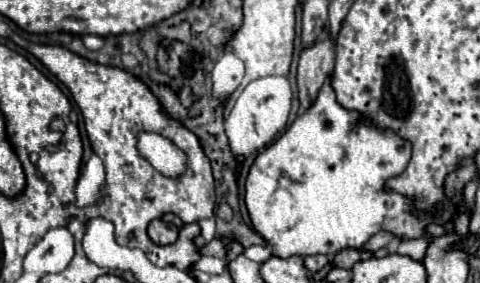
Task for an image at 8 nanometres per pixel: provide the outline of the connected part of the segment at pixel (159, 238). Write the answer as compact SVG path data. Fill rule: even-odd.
M156 219L148 225L148 237L156 245L170 245L178 239L178 227L172 223L164 223L162 219Z

